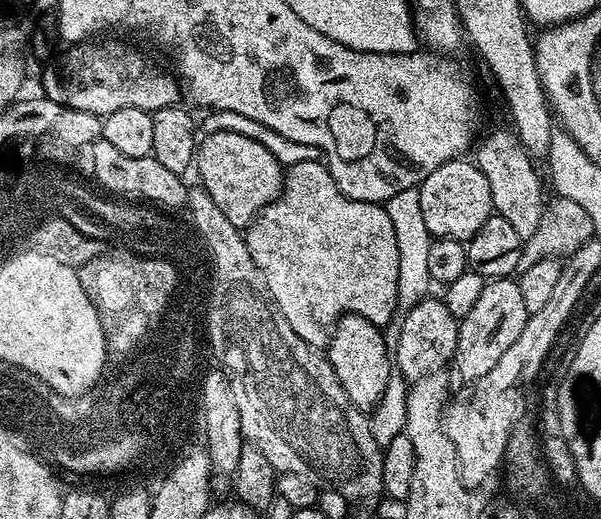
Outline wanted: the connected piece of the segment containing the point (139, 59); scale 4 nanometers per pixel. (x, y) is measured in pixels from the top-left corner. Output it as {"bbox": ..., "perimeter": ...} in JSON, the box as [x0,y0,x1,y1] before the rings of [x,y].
{"bbox":[41,40,183,116],"perimeter":[[[85,40],[82,46],[73,46],[65,58],[45,70],[41,78],[44,97],[83,112],[102,116],[119,112],[119,108],[139,108],[150,112],[176,106],[182,101],[183,90],[172,73],[160,70],[129,46],[108,46],[101,40]]]}

